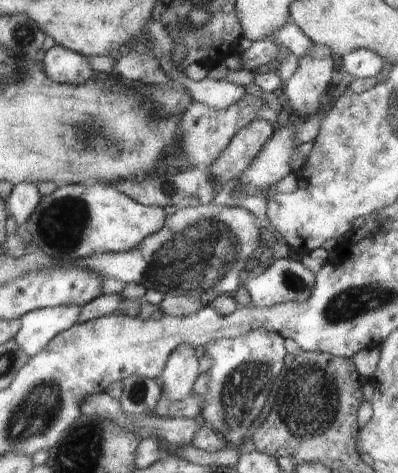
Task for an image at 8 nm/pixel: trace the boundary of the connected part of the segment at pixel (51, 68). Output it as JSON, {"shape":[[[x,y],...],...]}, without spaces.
{"shape":[[[60,45],[47,50],[42,62],[44,72],[59,83],[79,85],[92,76],[90,62],[84,55]]]}

